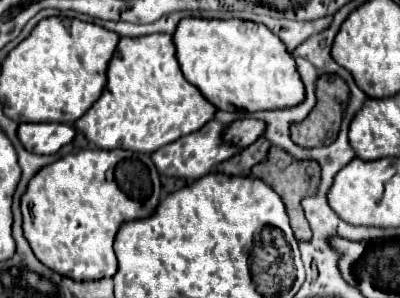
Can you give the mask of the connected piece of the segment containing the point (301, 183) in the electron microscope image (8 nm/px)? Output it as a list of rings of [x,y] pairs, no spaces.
[[[270,146],[268,158],[266,158],[264,162],[252,166],[250,174],[256,176],[256,178],[260,178],[260,180],[264,180],[268,186],[272,186],[272,188],[280,194],[280,198],[282,198],[284,204],[286,204],[286,210],[288,210],[288,218],[290,218],[290,226],[292,226],[292,230],[294,230],[294,236],[296,236],[298,240],[304,240],[304,238],[308,240],[308,238],[312,236],[312,232],[310,232],[310,226],[308,226],[308,222],[306,222],[306,218],[304,218],[300,200],[302,200],[304,196],[308,196],[308,192],[310,192],[310,194],[316,192],[316,184],[318,184],[318,180],[320,180],[320,166],[318,166],[314,160],[310,160],[310,162],[308,162],[308,160],[296,160],[296,158],[294,158],[292,154],[288,154],[286,150],[282,150],[282,148],[278,148],[278,146]]]

